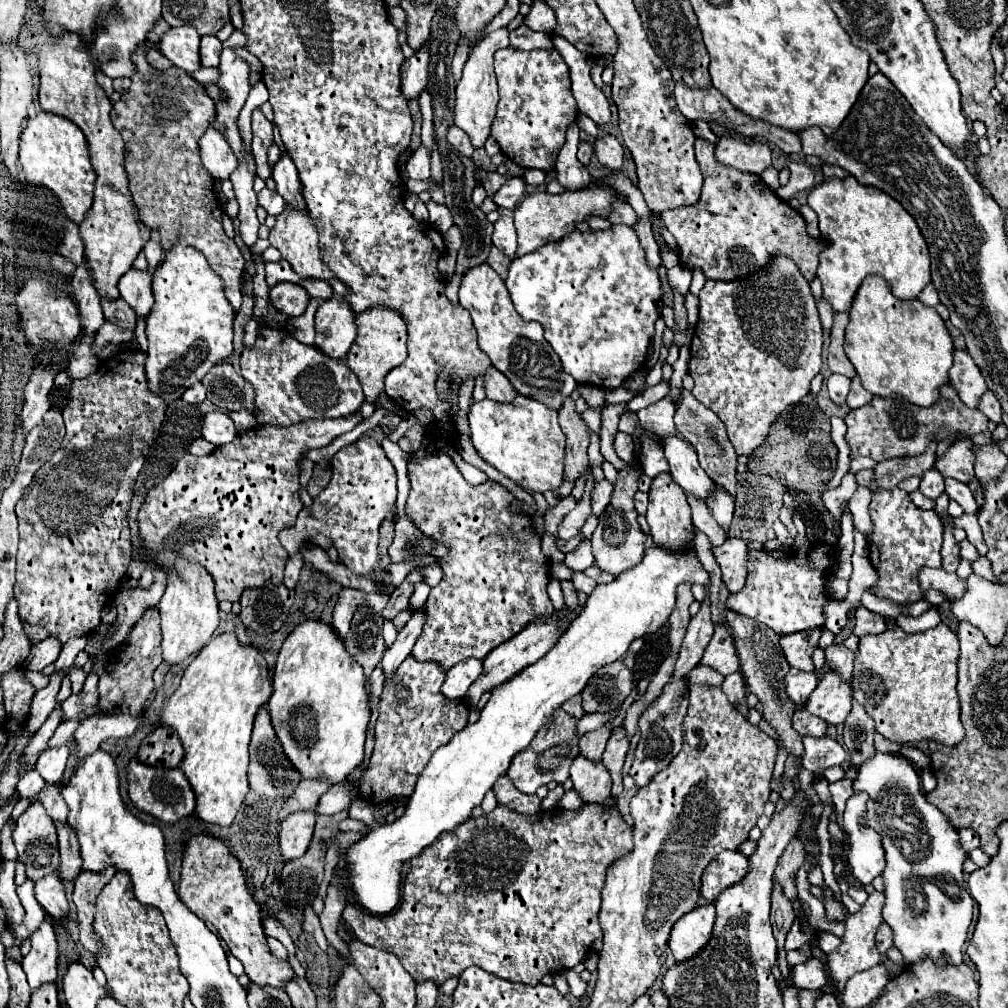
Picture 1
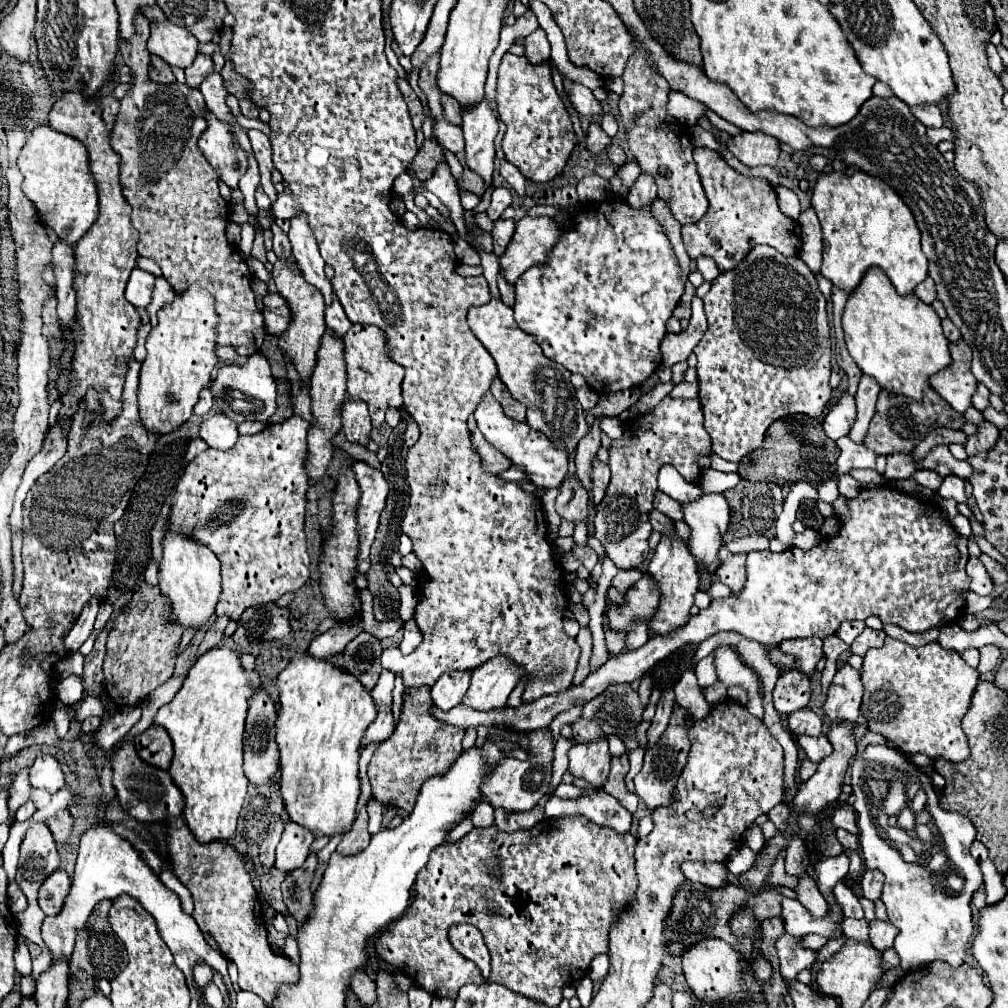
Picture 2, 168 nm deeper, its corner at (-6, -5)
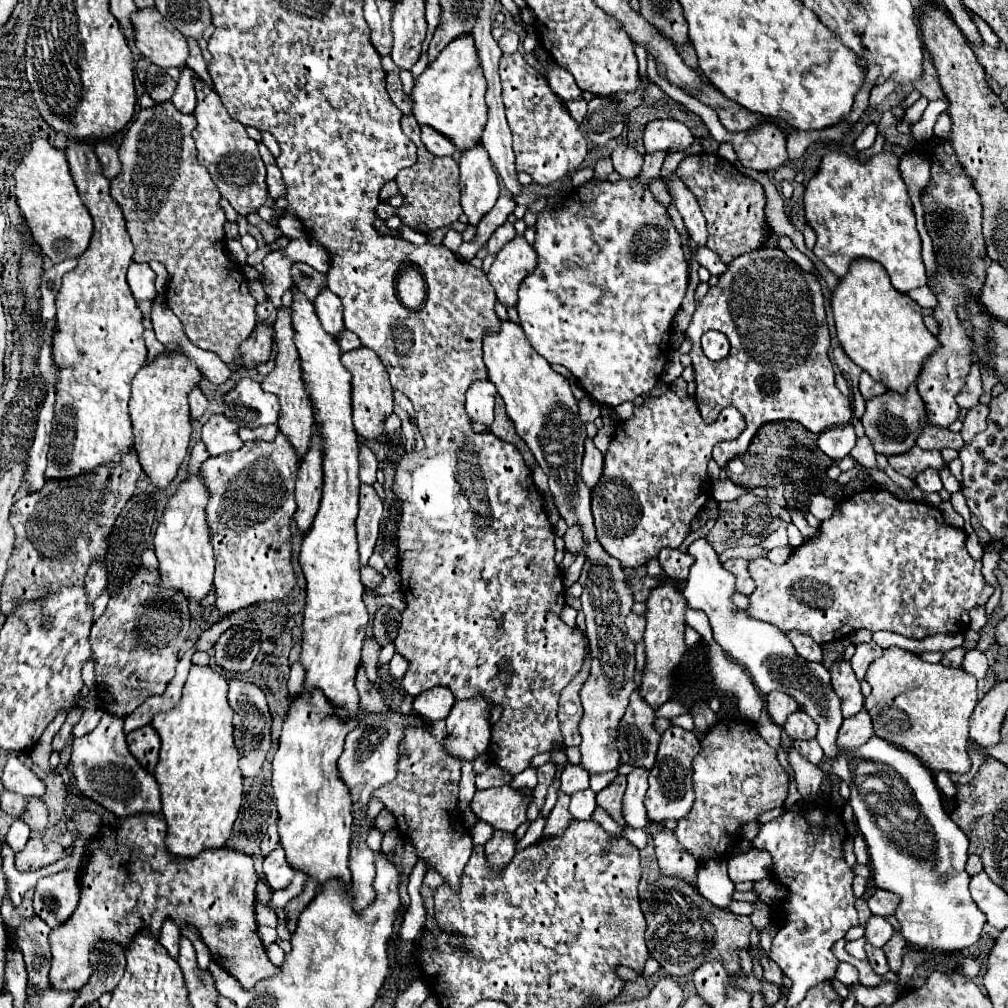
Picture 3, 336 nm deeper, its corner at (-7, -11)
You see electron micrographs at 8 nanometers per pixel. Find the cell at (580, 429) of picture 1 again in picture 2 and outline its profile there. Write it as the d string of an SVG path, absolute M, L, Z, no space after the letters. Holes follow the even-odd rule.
M577 477L563 481L555 507L557 507L557 513L569 523L587 519L587 493L583 487L579 487Z

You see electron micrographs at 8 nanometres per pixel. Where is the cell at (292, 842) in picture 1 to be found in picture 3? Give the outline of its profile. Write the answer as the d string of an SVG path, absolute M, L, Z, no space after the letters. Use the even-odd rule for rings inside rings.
M278 845L270 855L264 857L264 875L272 889L284 889L292 881L294 873L296 871L290 867L290 863L286 863L282 845Z

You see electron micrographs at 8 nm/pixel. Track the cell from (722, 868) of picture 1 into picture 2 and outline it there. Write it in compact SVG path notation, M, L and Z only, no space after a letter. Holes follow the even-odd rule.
M685 861L681 863L681 873L685 875L685 879L693 883L703 883L717 889L725 883L727 869L725 869L725 863L717 865L717 863L705 863L705 861Z

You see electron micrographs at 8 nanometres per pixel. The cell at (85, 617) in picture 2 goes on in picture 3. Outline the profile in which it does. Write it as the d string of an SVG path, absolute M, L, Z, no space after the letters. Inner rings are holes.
M92 563L88 573L86 573L86 593L88 593L88 603L92 605L106 589L106 567L102 563Z

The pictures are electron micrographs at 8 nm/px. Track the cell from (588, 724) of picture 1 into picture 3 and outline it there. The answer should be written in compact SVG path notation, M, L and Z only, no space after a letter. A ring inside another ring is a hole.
M539 814L537 820L532 823L524 837L518 841L518 845L516 845L516 851L520 851L520 849L525 849L526 847L532 845L536 841L540 840L543 837L543 830L546 826L545 819Z

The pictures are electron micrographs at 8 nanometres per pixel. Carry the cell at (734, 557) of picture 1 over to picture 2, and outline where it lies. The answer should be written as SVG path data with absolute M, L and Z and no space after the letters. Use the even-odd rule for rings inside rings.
M723 545L719 551L721 557L721 569L717 571L717 581L729 585L735 593L739 589L743 589L747 573L745 573L745 555L735 555L731 551L727 551L727 547Z

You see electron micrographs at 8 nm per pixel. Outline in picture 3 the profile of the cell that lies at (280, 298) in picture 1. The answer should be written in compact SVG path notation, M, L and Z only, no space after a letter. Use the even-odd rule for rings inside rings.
M260 321L254 329L254 333L240 345L244 365L246 367L256 367L258 363L264 363L270 359L274 343L274 327L268 321Z

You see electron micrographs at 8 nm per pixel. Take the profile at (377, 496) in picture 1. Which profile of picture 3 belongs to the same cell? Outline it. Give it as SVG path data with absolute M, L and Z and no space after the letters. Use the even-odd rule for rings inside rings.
M372 485L360 487L360 515L356 519L356 529L358 529L358 545L360 545L360 565L366 567L370 555L374 553L374 545L378 539L378 529L380 529L380 519L382 519L382 499L378 497L376 489Z

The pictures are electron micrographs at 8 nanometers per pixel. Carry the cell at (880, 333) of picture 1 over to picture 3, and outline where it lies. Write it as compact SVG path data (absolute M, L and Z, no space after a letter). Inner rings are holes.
M858 259L850 265L848 275L832 293L832 315L846 355L872 379L902 395L916 383L920 367L940 345L922 321L922 307L890 285L886 269L876 261Z

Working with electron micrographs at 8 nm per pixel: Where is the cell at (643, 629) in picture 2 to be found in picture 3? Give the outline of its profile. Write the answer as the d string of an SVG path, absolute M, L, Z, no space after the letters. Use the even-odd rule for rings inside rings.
M630 613L630 615L626 617L626 629L628 629L628 637L630 637L634 643L640 643L642 637L644 637L644 615Z

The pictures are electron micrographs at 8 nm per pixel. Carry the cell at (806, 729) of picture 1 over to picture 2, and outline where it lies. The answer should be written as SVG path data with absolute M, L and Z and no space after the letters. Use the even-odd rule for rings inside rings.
M807 707L789 713L787 723L789 723L789 729L795 735L819 735L821 725L823 725L821 717L817 713L813 713L811 709L807 709Z

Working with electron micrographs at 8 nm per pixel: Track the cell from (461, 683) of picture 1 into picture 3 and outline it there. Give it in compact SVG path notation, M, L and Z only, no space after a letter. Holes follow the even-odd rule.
M432 687L430 691L424 691L414 699L412 709L428 721L438 721L446 719L454 701L456 699L448 687Z

